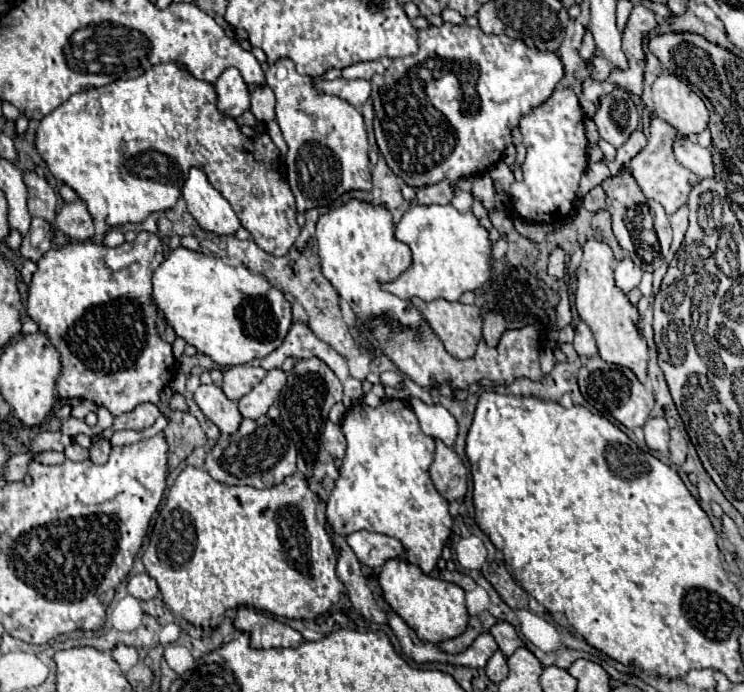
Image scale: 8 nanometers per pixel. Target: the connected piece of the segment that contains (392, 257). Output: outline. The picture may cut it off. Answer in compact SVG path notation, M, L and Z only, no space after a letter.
M349 199L347 203L319 215L315 237L323 275L333 283L339 297L349 301L357 317L373 319L385 315L391 321L399 321L400 325L413 329L419 329L425 323L423 315L411 301L403 301L379 287L379 283L393 281L411 265L411 251L405 243L395 239L395 225L385 205Z

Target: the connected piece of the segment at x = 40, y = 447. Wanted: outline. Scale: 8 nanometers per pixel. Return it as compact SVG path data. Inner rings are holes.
M45 431L43 435L37 435L31 439L29 449L31 451L63 451L67 446L75 442L74 438L55 431Z

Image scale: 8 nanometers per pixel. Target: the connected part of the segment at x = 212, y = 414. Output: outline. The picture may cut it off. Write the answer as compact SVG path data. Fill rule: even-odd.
M199 385L199 389L193 393L193 401L203 411L203 415L221 429L223 435L231 435L239 429L241 413L237 403L227 399L217 385Z

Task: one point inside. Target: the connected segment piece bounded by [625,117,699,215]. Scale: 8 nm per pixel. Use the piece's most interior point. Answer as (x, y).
(659, 175)

